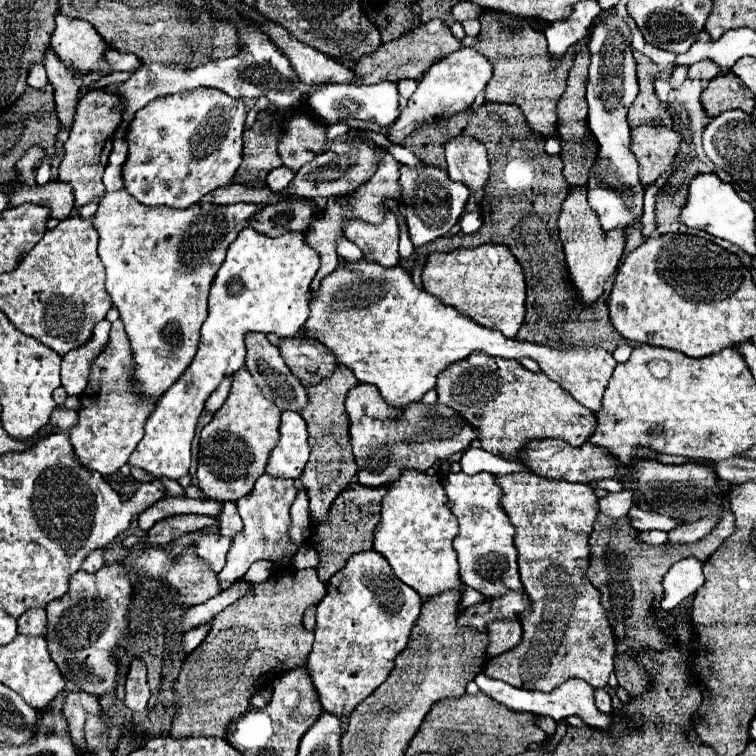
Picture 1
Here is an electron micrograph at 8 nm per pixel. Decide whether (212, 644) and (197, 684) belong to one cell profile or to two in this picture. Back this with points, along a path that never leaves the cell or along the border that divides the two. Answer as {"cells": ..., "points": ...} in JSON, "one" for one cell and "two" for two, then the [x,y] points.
{"cells":"one","points":[[206,666]]}

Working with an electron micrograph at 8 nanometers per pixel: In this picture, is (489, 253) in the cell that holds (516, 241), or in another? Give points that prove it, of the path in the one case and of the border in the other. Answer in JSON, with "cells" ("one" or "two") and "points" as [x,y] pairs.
{"cells":"two","points":[[435,254],[448,253],[460,248],[472,249],[491,243],[507,246],[516,257],[518,264],[523,268],[526,297]]}

